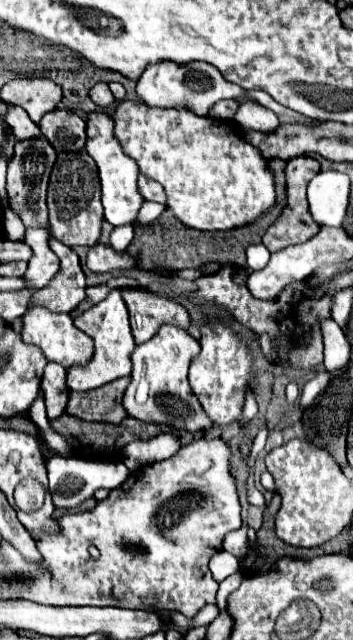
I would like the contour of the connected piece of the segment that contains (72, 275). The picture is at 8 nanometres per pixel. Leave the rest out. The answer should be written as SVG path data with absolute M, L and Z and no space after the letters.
M49 232L49 248L61 260L61 272L53 278L53 284L33 296L33 304L45 304L53 312L71 312L85 300L85 274L79 266L79 256Z

